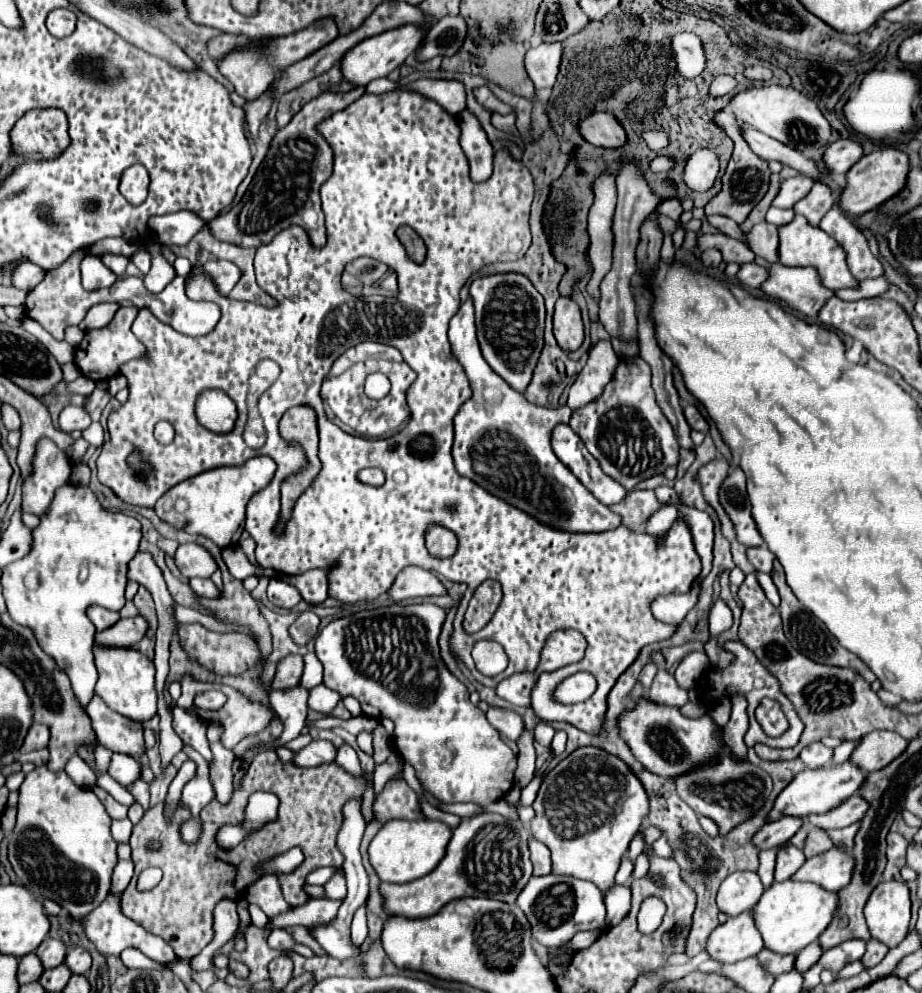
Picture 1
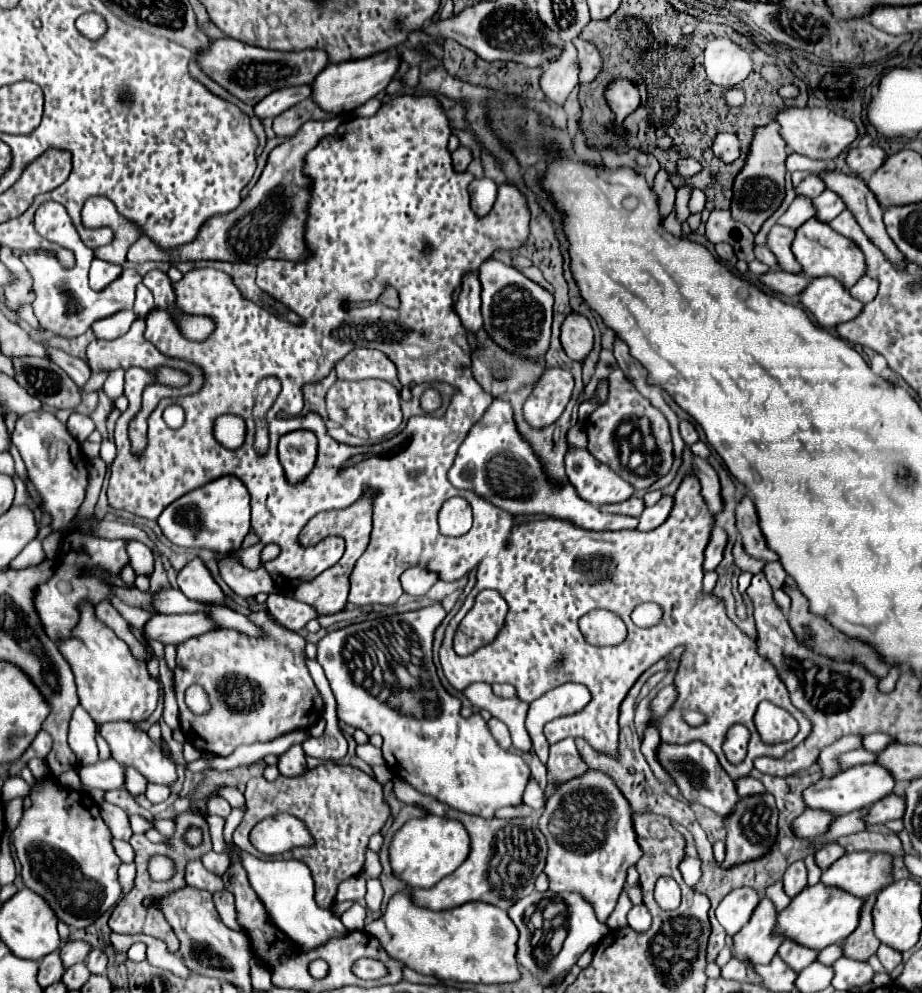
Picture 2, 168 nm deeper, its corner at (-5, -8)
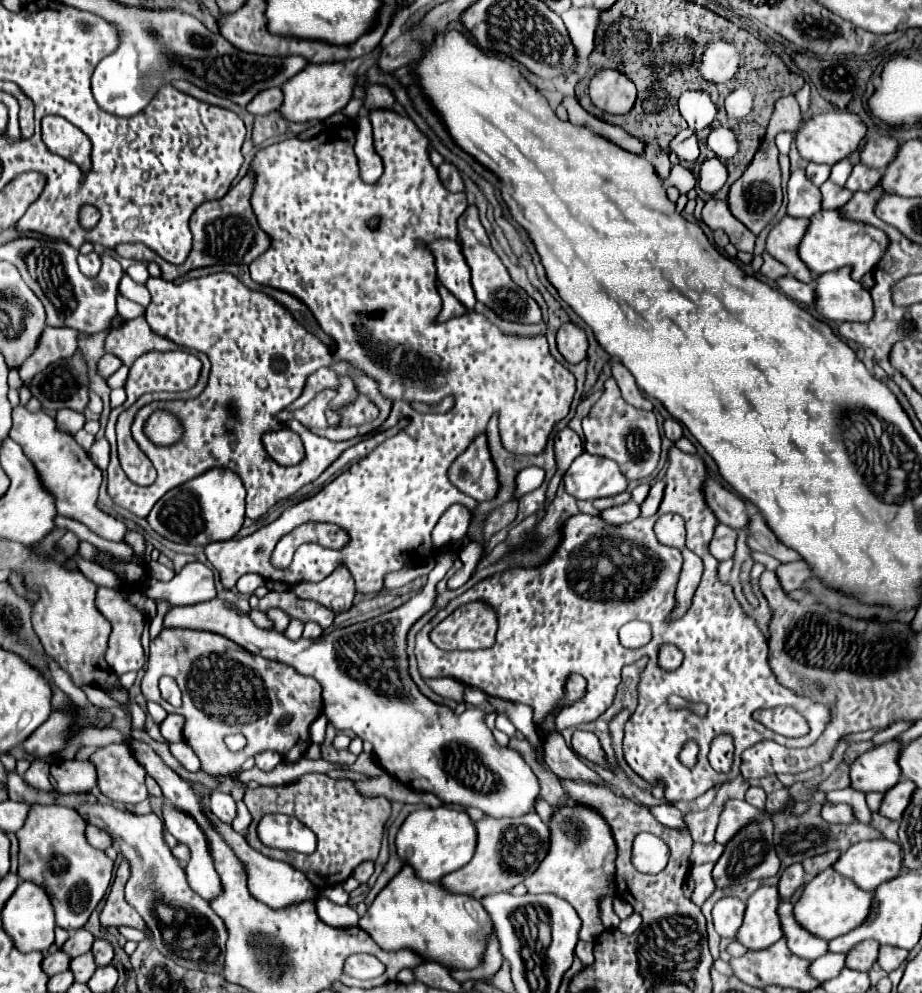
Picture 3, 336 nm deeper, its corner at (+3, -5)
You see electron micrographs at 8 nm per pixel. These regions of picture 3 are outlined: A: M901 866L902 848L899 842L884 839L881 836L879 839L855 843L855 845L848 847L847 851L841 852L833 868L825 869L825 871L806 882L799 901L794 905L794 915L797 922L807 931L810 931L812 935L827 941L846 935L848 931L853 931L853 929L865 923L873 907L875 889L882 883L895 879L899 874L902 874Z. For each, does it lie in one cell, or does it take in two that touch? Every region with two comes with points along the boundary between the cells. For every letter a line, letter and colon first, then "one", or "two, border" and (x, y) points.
A: two, border (831, 868), (847, 876), (864, 890), (871, 890), (873, 892)

